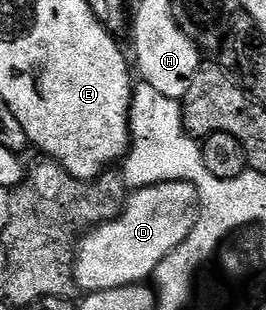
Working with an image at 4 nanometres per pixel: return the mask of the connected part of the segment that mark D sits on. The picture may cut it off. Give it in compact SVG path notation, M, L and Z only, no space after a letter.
M159 182L136 190L116 219L80 238L73 263L78 286L91 294L148 282L159 263L191 235L198 216L199 194L191 182Z

